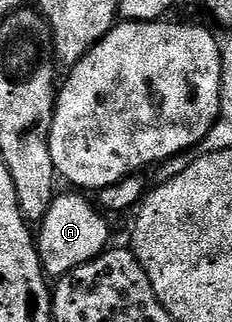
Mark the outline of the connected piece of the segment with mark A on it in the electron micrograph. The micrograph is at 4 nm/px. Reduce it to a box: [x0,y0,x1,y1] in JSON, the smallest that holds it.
[37,194,110,277]

